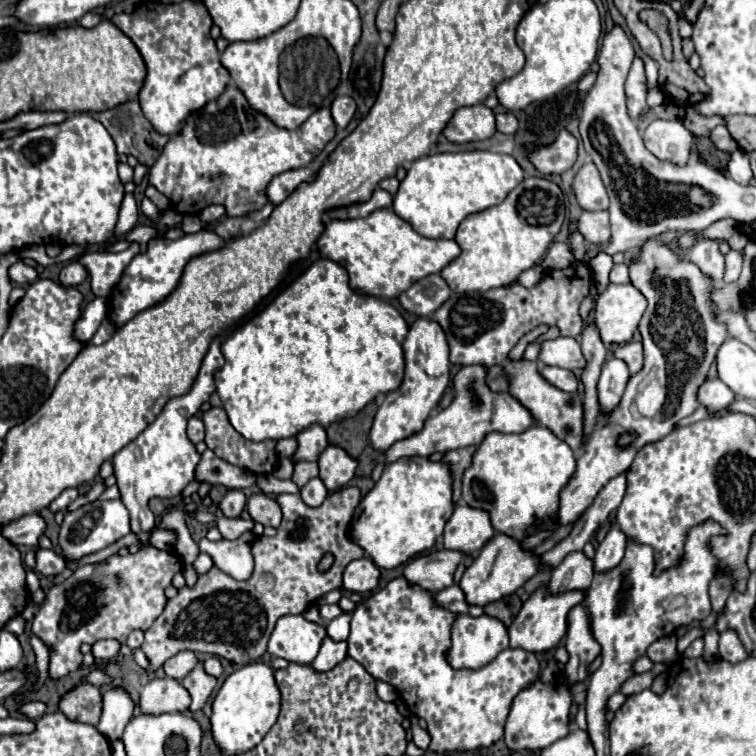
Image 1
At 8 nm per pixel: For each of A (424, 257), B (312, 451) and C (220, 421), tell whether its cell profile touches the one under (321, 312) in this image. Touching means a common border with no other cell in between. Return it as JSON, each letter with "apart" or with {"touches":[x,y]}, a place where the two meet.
{"A":{"touches":[351,286]},"B":{"touches":[311,425]},"C":{"touches":[240,433]}}

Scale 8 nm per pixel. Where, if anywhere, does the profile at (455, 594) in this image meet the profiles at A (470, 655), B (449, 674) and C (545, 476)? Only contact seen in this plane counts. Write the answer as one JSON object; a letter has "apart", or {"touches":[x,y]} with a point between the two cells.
{"A":{"touches":[471,615]},"B":{"touches":[442,607]},"C":"apart"}

